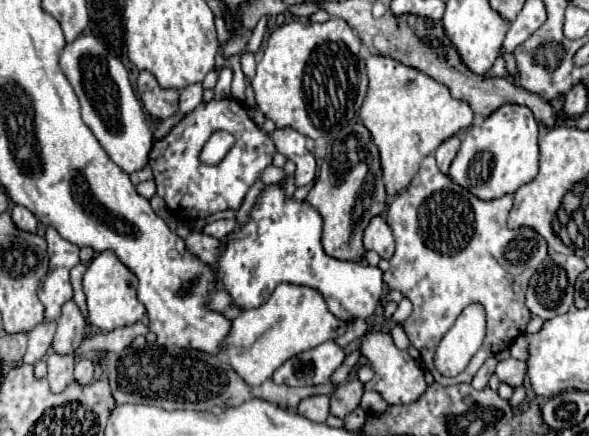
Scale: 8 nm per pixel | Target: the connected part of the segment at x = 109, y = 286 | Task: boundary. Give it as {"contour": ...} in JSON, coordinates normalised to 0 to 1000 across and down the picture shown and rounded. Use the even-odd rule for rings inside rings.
{"contour":[[[173,576],[160,585],[160,594],[149,603],[149,617],[143,626],[143,677],[149,700],[149,736],[156,750],[166,750],[170,759],[190,759],[197,750],[214,750],[231,736],[238,736],[248,718],[244,700],[234,690],[234,635],[200,599],[194,576]]]}

